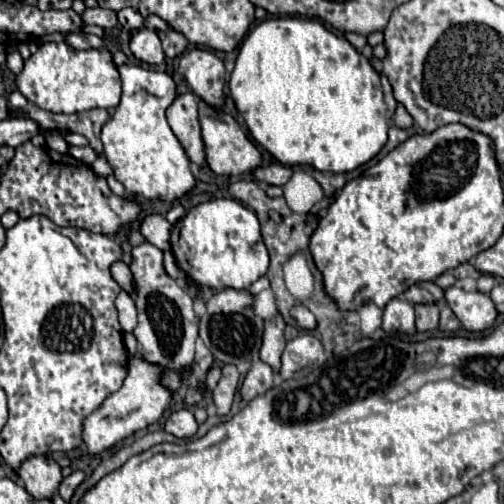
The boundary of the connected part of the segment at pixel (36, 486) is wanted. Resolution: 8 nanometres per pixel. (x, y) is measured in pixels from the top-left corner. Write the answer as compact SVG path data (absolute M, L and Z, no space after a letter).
M30 456L20 466L20 478L28 494L34 498L50 498L60 486L62 472L56 460L48 456Z

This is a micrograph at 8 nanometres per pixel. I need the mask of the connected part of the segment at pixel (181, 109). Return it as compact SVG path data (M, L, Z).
M192 92L178 94L174 102L166 110L168 124L180 144L184 146L190 160L198 166L204 164L204 142L200 136L200 122L198 122L198 98Z

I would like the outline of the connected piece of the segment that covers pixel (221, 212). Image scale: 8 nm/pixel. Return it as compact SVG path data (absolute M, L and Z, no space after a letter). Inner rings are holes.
M222 198L222 200L210 200L210 202L202 202L194 206L182 220L174 224L170 244L172 244L172 252L182 272L204 288L216 288L216 290L248 288L268 270L268 250L262 242L260 224L256 220L256 214L236 200Z

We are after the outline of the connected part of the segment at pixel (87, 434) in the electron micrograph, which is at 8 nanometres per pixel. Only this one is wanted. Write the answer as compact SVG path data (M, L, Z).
M140 354L132 356L128 376L126 376L122 388L118 392L110 394L102 402L102 406L84 420L82 438L84 438L84 444L88 446L88 454L98 454L106 448L112 448L116 442L154 424L162 416L162 412L170 406L170 400L172 400L172 392L162 384L164 372L166 370L160 364L150 364Z

